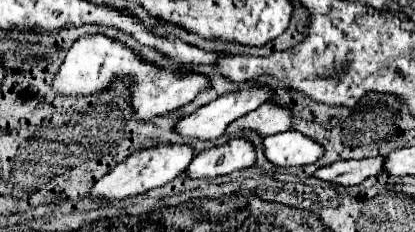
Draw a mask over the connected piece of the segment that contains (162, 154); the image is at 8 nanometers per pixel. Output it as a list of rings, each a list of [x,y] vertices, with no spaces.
[[[164,143],[164,145],[158,145],[158,147],[134,151],[122,163],[118,163],[108,175],[104,175],[102,179],[98,179],[94,183],[90,195],[94,199],[98,199],[98,197],[124,199],[124,197],[138,195],[138,193],[144,193],[144,191],[154,189],[154,187],[162,187],[168,181],[172,181],[174,177],[178,177],[180,173],[184,173],[184,169],[192,163],[192,157],[194,157],[194,147],[192,145]]]

